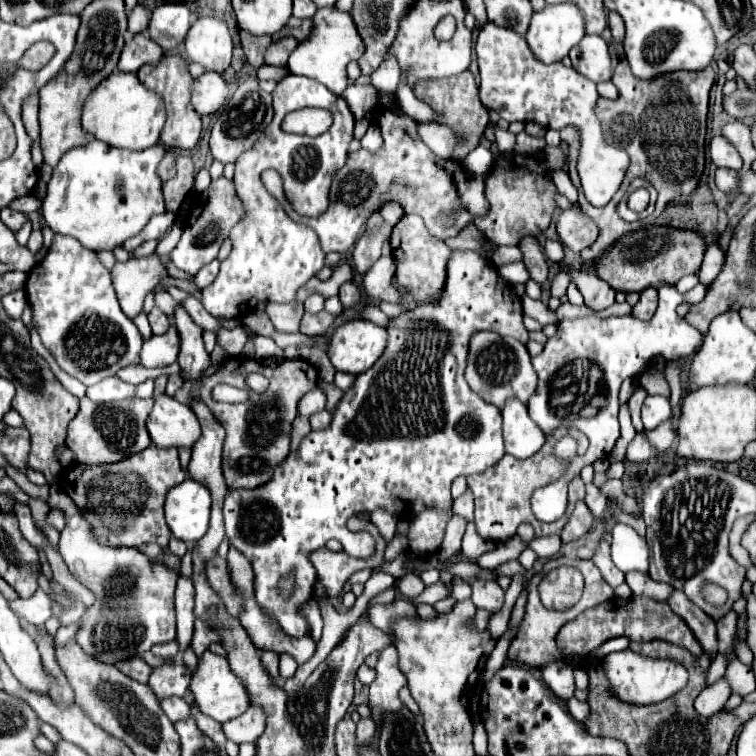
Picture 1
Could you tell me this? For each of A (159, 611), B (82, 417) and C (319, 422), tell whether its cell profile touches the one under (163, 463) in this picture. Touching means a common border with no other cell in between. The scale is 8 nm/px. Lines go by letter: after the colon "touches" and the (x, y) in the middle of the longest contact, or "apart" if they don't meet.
A: touches (89, 524)
B: touches (114, 461)
C: apart

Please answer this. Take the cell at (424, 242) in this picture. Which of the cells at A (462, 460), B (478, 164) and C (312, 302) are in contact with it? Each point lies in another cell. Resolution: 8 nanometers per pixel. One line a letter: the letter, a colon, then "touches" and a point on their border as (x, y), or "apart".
A: touches (443, 284)
B: apart
C: apart

